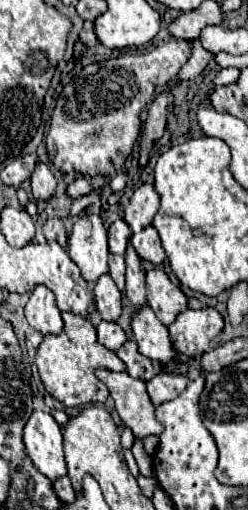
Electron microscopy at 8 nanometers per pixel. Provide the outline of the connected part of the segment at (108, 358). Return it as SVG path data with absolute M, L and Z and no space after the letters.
M63 312L63 322L65 322L63 332L47 334L35 354L35 364L39 368L39 376L45 384L45 390L65 406L101 404L107 400L109 390L99 378L95 378L93 370L107 368L113 372L123 372L125 364L123 360L119 360L119 356L113 350L105 348L97 340L97 330L87 318L75 316L71 312Z

